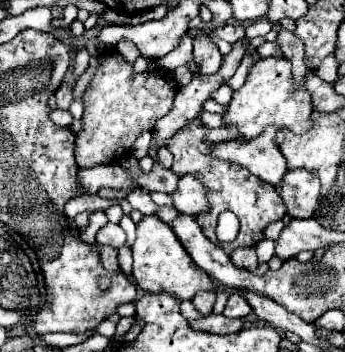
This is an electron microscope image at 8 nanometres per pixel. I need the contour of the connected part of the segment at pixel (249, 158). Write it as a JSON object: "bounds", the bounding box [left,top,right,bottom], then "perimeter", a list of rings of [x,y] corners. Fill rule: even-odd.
{"bounds":[211,126,287,190],"perimeter":[[[267,126],[261,138],[251,138],[251,142],[219,142],[211,154],[249,168],[263,182],[271,184],[275,190],[281,190],[287,166],[275,140],[277,132],[279,130],[275,126]]]}

